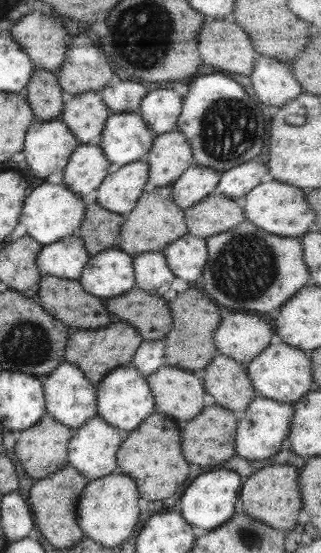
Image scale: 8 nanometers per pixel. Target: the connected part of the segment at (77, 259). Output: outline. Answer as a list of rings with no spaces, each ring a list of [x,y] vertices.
[[[74,234],[42,246],[36,255],[36,266],[41,275],[78,280],[89,258],[82,239]]]

